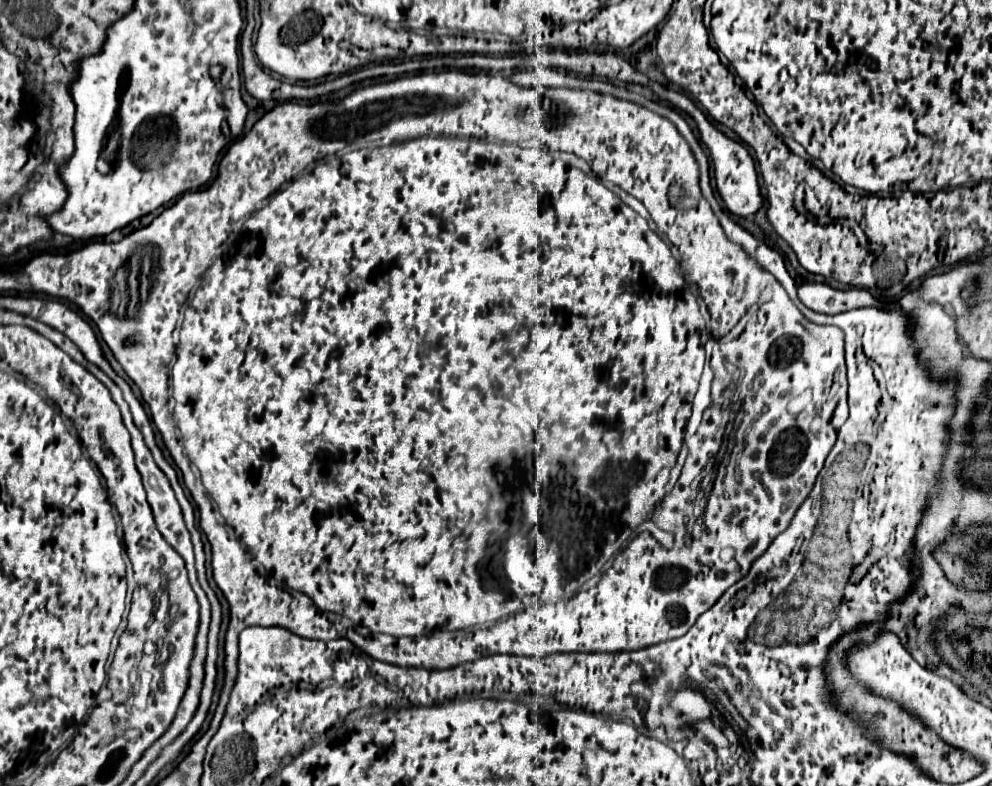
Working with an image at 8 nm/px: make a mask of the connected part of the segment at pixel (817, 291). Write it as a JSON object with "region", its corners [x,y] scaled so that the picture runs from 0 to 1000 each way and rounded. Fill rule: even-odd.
{"region":[[[811,360],[805,365],[805,380],[809,388],[824,398],[832,401],[844,401],[850,396],[866,393],[866,391],[890,391],[888,383],[878,378],[876,370],[872,368],[840,368],[834,360]]]}

